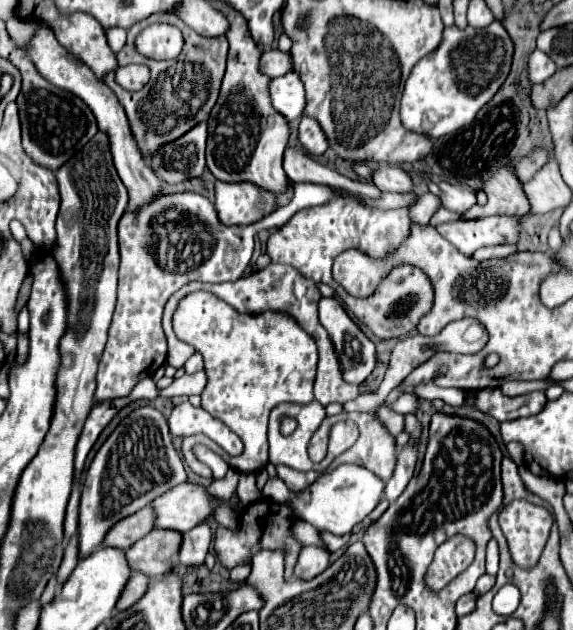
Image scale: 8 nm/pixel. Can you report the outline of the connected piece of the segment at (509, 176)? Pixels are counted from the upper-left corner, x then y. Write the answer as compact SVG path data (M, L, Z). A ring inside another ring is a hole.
M512 166L500 168L492 178L484 182L484 192L488 194L488 202L484 206L474 204L470 212L464 212L462 218L484 218L494 214L526 214L528 202L518 182Z

